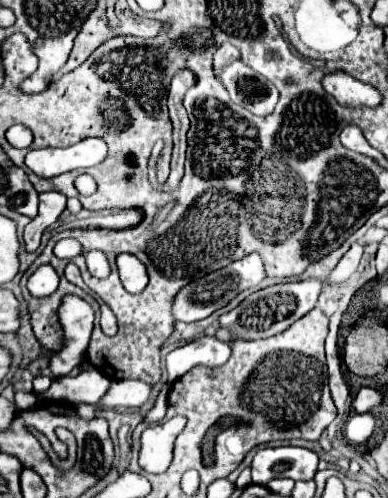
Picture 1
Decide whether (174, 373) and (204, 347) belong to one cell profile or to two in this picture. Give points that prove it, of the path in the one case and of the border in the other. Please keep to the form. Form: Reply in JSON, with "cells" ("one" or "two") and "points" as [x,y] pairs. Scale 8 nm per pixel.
{"cells":"one","points":[[186,358]]}

